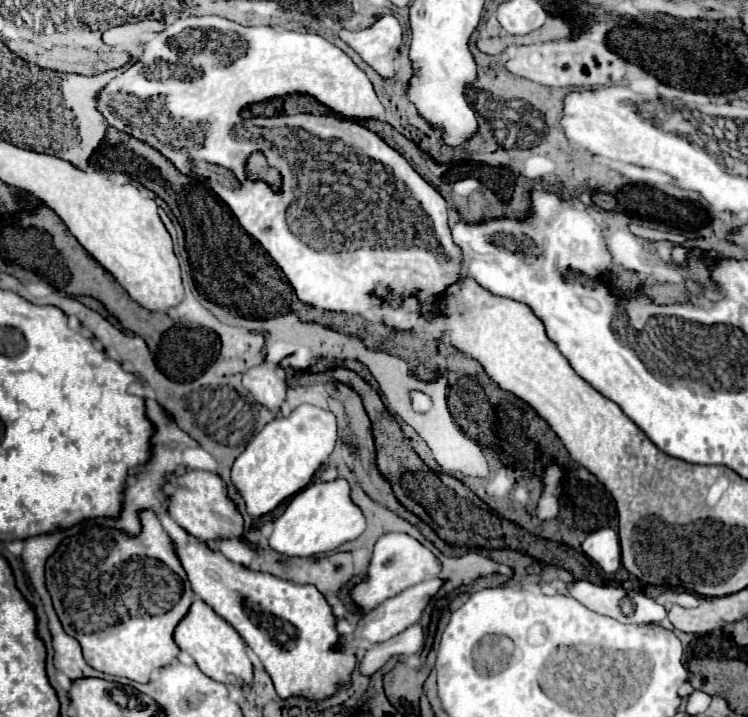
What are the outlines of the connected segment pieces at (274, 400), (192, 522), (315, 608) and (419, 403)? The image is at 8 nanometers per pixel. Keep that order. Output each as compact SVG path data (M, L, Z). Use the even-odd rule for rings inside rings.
M261 363L247 373L243 373L243 387L253 395L253 399L263 405L269 411L279 411L281 403L285 401L287 381L285 379L273 379L279 367L271 367L267 363Z
M187 469L183 473L173 473L177 489L167 497L167 515L175 519L191 537L201 539L205 543L213 543L219 537L235 537L243 539L243 519L237 513L237 507L225 495L225 483L219 475L201 471L201 469Z
M199 541L185 547L173 543L173 549L177 551L177 559L181 559L193 593L237 629L271 675L281 697L303 695L305 699L319 701L347 685L357 659L349 651L333 651L339 637L335 629L337 619L313 585L299 585L249 571Z
M413 391L411 393L411 399L413 399L413 407L415 407L415 411L427 411L429 407L431 407L431 399L425 395L425 393L421 393L421 391Z

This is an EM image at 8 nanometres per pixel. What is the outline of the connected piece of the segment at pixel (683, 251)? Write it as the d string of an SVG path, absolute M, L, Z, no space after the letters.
M677 245L677 247L673 247L671 249L671 261L677 265L677 267L687 267L687 259L689 259L689 255L693 253L693 249L687 249L687 247L681 247L681 245Z

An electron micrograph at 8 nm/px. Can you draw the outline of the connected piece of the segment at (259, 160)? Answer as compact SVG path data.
M255 151L245 161L245 175L253 181L265 181L273 187L273 191L281 191L281 173L275 167L269 167L265 155Z

